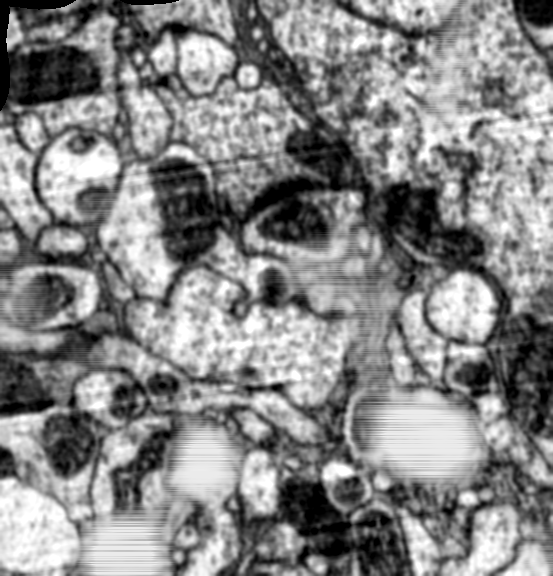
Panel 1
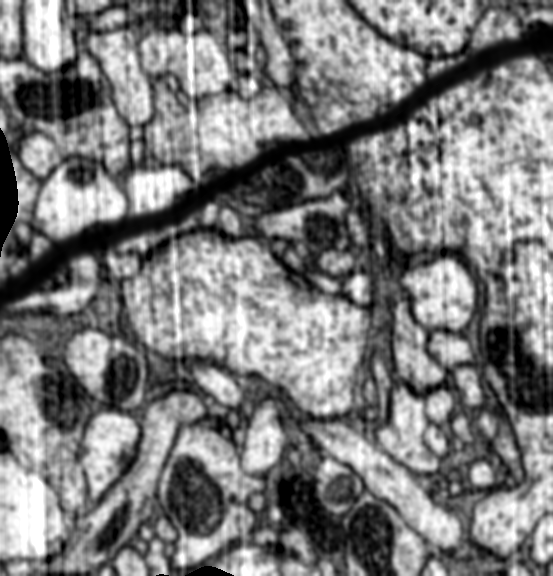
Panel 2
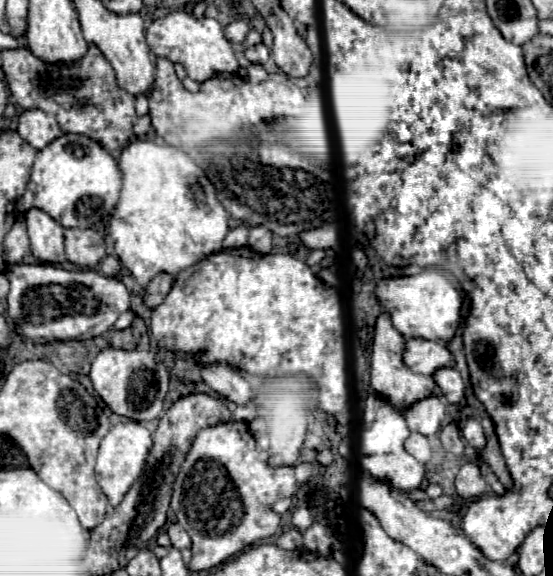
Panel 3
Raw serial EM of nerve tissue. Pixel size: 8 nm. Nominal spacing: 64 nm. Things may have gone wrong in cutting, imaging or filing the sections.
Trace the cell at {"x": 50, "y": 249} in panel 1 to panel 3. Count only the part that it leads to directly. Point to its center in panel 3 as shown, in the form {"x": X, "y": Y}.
{"x": 86, "y": 248}

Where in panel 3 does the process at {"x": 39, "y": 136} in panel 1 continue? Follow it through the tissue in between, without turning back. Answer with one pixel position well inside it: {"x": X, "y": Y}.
{"x": 39, "y": 130}

